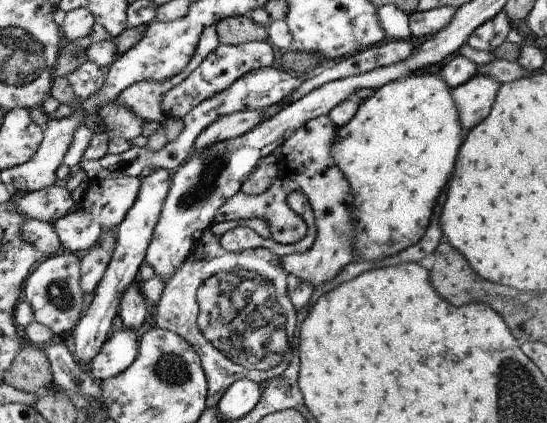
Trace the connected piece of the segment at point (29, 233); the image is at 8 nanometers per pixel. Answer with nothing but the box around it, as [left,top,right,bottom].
[21,219,62,258]

